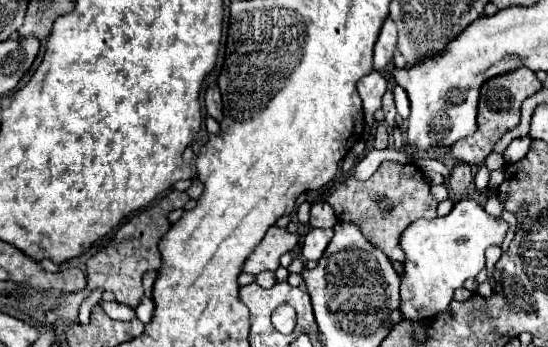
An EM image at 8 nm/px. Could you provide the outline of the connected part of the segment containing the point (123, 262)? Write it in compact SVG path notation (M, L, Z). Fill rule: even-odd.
M171 190L165 194L159 202L149 206L143 212L137 212L133 218L129 218L113 236L109 246L99 250L87 260L87 286L81 292L69 292L61 294L57 298L55 308L47 310L47 322L55 322L57 318L65 318L71 322L77 322L77 310L81 302L95 290L111 290L115 294L115 300L119 304L125 304L129 308L137 308L141 298L143 298L143 286L141 286L141 276L149 270L159 270L161 268L161 252L159 252L159 240L167 234L171 228L171 222L167 220L169 212L183 208L189 202L189 196L185 192Z

